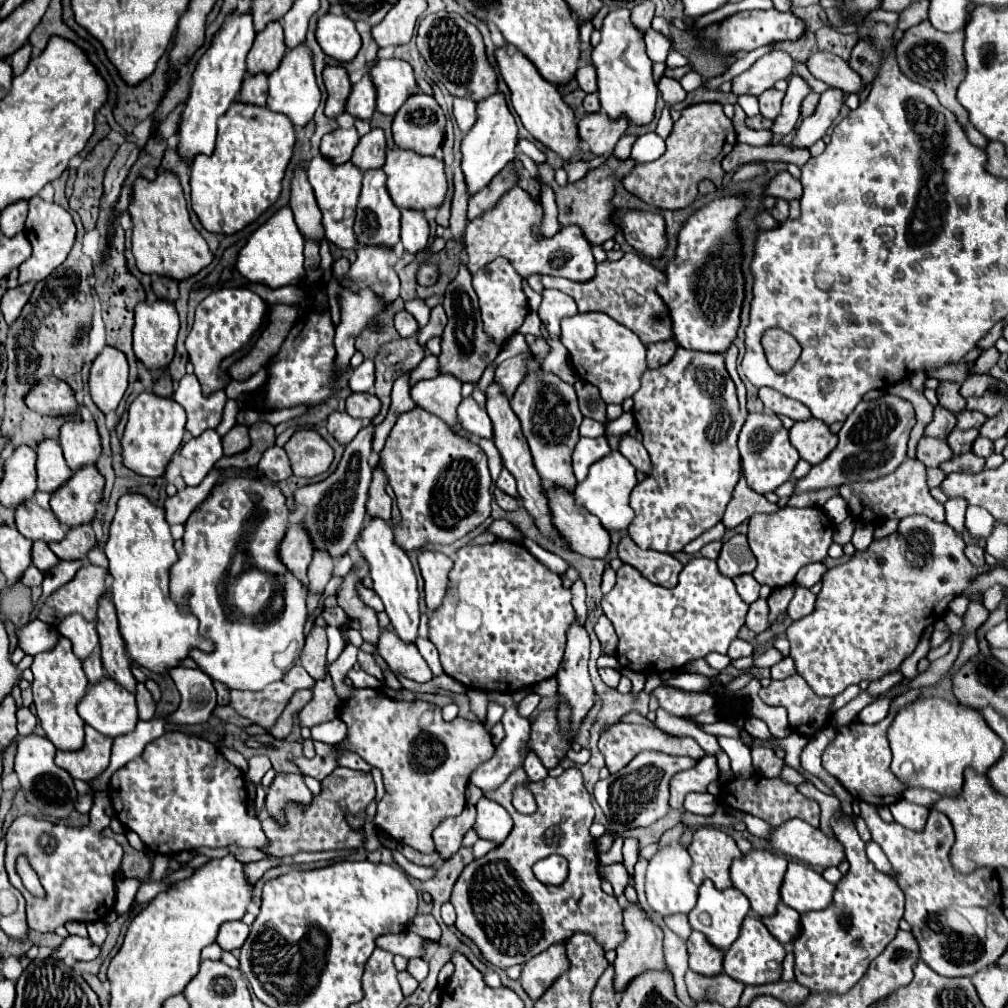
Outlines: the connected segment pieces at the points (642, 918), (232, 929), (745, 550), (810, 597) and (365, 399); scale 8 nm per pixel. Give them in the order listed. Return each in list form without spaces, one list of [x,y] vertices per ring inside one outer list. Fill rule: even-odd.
[[[640,901],[628,903],[628,907],[624,909],[624,931],[626,931],[626,937],[616,947],[618,955],[614,961],[616,993],[620,993],[628,985],[628,981],[632,981],[632,977],[642,973],[644,969],[664,969],[664,953],[662,953],[664,933],[662,933],[662,927],[656,921],[652,921],[650,913],[640,905]]]
[[[228,921],[224,925],[220,925],[220,931],[218,931],[218,937],[216,937],[216,943],[226,949],[226,951],[232,951],[232,949],[238,949],[246,937],[248,937],[248,925],[242,923],[242,921]]]
[[[738,533],[722,545],[722,551],[718,555],[718,569],[724,575],[736,577],[742,573],[752,573],[754,567],[756,567],[756,559],[748,547],[746,535]]]
[[[798,581],[792,583],[792,589],[794,589],[794,597],[792,597],[790,605],[788,605],[788,615],[796,621],[796,619],[806,617],[808,613],[812,613],[816,595],[814,595],[810,589],[802,587]]]
[[[352,393],[346,399],[346,411],[356,419],[370,421],[380,411],[380,401],[376,395],[370,395],[370,393]]]

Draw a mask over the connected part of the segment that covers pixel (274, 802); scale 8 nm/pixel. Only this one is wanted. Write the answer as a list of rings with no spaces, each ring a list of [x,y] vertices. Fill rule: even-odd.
[[[276,773],[266,795],[268,813],[280,813],[280,809],[284,809],[284,801],[304,801],[306,805],[312,801],[312,793],[300,775]]]

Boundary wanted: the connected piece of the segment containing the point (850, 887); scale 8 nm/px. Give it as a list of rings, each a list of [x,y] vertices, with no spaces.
[[[834,825],[836,839],[846,849],[846,859],[850,863],[850,869],[836,885],[834,901],[828,909],[804,913],[800,917],[802,931],[794,941],[794,957],[796,957],[796,981],[810,989],[810,993],[848,993],[866,973],[872,959],[876,959],[878,953],[884,951],[888,941],[898,931],[898,923],[904,915],[904,893],[898,889],[898,885],[892,881],[890,875],[878,871],[872,861],[864,853],[864,841],[860,839],[856,829],[848,829],[848,825]]]

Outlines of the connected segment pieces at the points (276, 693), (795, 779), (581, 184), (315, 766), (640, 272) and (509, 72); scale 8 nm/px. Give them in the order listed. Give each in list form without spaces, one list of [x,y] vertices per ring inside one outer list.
[[[296,665],[296,669],[290,669],[288,677],[284,681],[278,681],[276,685],[268,685],[264,691],[236,691],[230,689],[230,707],[252,723],[260,725],[262,729],[270,731],[276,721],[282,717],[290,697],[298,689],[312,689],[316,681],[308,675],[308,671],[302,665]]]
[[[786,765],[782,767],[782,773],[778,775],[782,781],[786,781],[786,783],[792,783],[792,785],[800,785],[800,783],[804,783],[806,781],[806,777],[802,775],[802,773],[798,773],[798,771],[784,771],[786,769]]]
[[[610,155],[610,157],[606,157],[606,163],[602,167],[588,171],[580,181],[570,183],[568,187],[556,185],[554,171],[548,163],[536,166],[538,167],[539,177],[542,179],[541,182],[554,187],[560,225],[570,225],[570,223],[580,225],[584,229],[584,235],[588,237],[588,241],[592,241],[592,245],[602,245],[606,239],[616,235],[618,223],[614,221],[614,215],[612,215],[612,213],[616,213],[612,199],[614,199],[614,193],[616,193],[616,183],[622,181],[636,167],[636,161],[632,157],[618,159],[616,155]]]
[[[318,755],[314,759],[308,759],[304,756],[294,757],[293,761],[300,767],[300,771],[304,775],[310,775],[310,777],[314,777],[318,781],[322,781],[322,777],[332,773],[332,769],[338,765],[334,757],[318,757]]]
[[[626,253],[618,261],[602,261],[596,265],[596,275],[584,283],[576,283],[570,279],[550,277],[544,275],[542,283],[546,289],[558,289],[574,297],[578,311],[602,311],[616,319],[618,323],[626,325],[630,331],[634,331],[644,345],[656,343],[656,341],[668,341],[674,339],[672,331],[672,317],[670,309],[664,303],[664,299],[656,293],[658,283],[664,283],[664,271],[656,269],[654,265],[640,259],[636,253]]]
[[[500,47],[496,51],[496,61],[506,85],[510,87],[512,107],[518,113],[522,125],[530,131],[530,135],[566,161],[578,157],[582,149],[580,149],[578,129],[574,123],[574,111],[564,103],[558,89],[552,83],[548,83],[532,65],[532,61],[528,61],[520,51],[516,51],[514,55],[508,55],[506,47]]]

